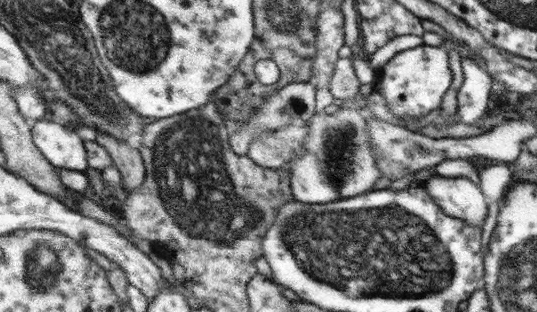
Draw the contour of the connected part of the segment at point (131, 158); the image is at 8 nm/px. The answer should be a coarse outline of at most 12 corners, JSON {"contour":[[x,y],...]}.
{"contour":[[98,132],[122,171],[126,193],[146,182],[147,164],[141,149],[125,139]]}

